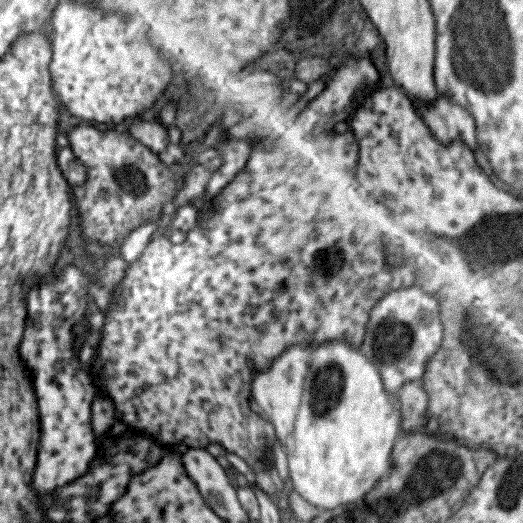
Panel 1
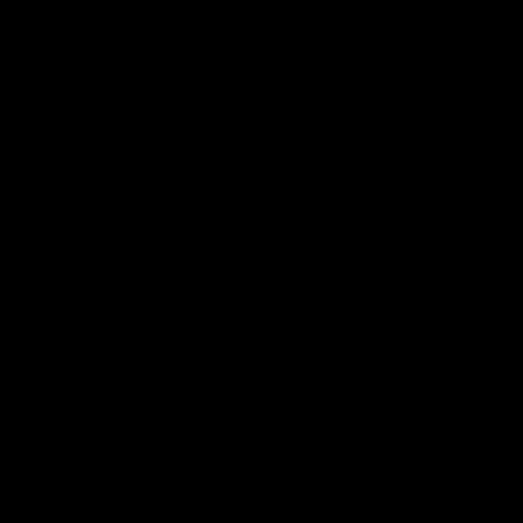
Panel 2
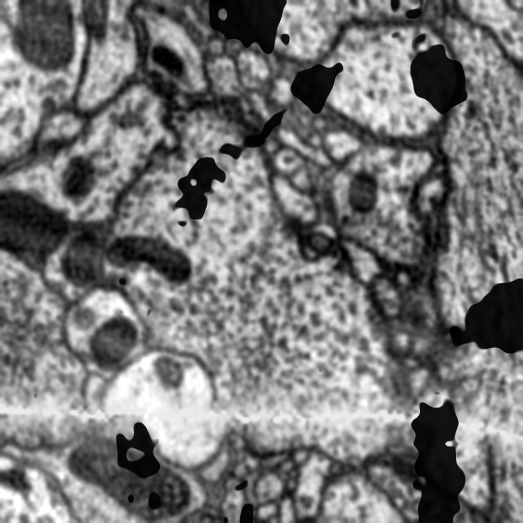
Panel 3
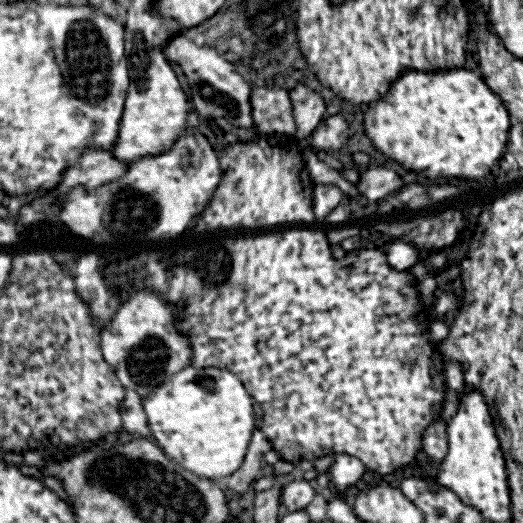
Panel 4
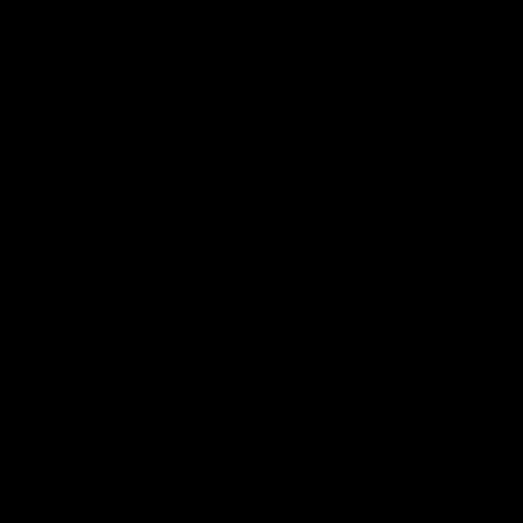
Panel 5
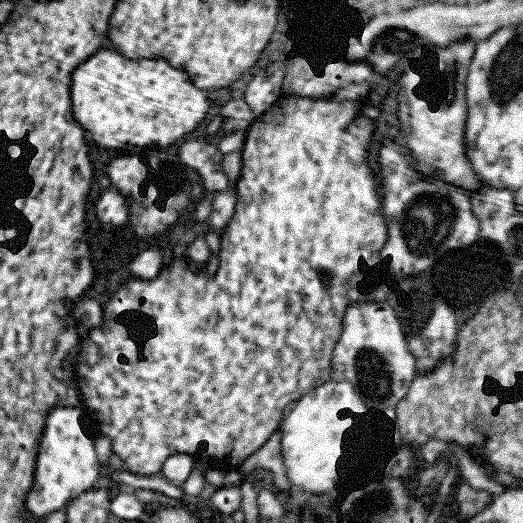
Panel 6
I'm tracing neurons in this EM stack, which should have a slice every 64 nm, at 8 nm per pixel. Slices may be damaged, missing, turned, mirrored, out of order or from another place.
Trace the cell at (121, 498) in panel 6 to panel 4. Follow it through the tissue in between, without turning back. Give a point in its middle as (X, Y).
(386, 506)

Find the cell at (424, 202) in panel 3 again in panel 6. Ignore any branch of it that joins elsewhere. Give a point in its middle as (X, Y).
(112, 210)

